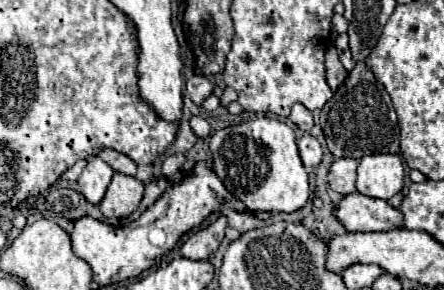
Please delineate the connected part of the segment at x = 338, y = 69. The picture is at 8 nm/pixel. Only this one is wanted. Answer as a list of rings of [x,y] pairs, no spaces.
[[[335,46],[327,48],[325,68],[327,68],[327,84],[331,86],[331,90],[337,90],[343,84],[343,80],[347,78],[347,72],[345,72],[343,64],[339,62],[339,52]]]

